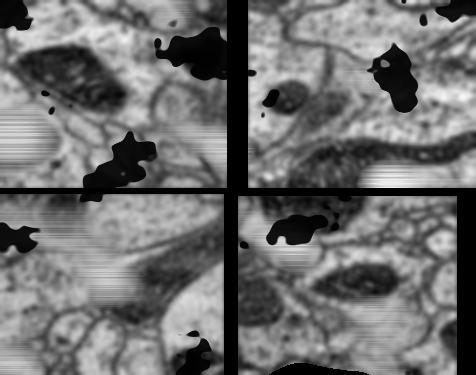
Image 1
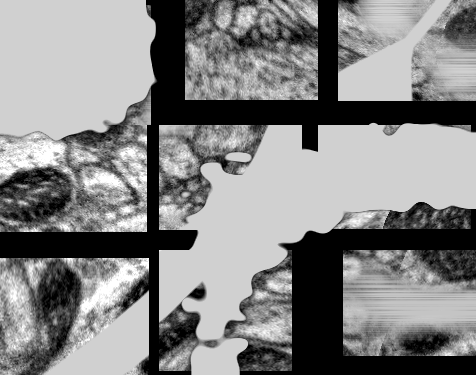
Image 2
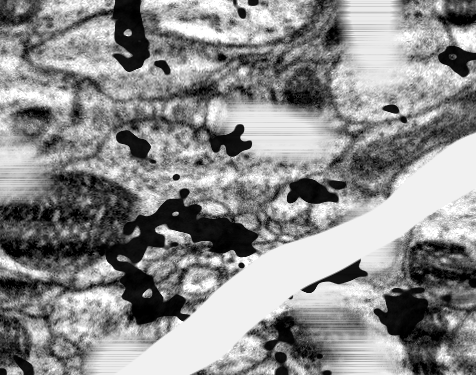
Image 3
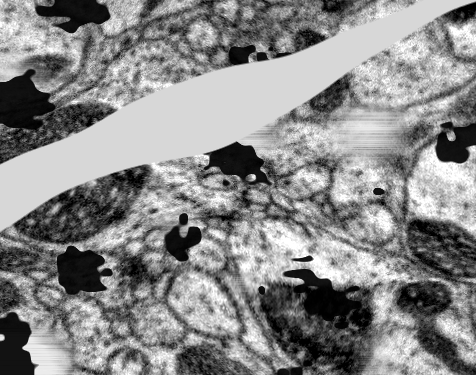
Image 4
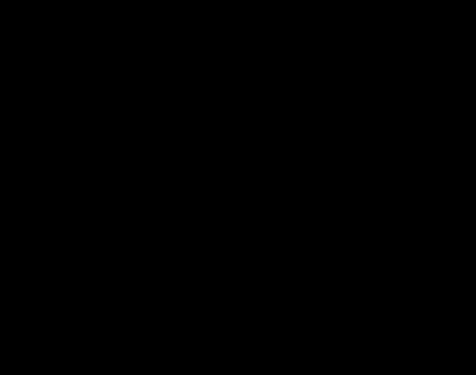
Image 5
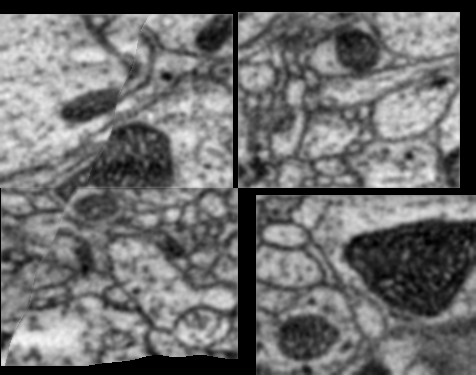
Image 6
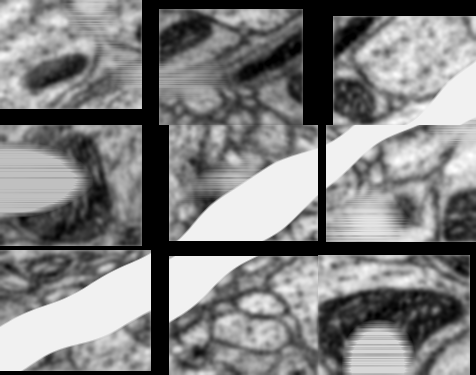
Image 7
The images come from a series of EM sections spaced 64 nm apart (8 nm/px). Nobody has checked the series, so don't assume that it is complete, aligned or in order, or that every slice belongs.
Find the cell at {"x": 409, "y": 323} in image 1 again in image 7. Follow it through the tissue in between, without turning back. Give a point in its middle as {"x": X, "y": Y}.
{"x": 249, "y": 363}

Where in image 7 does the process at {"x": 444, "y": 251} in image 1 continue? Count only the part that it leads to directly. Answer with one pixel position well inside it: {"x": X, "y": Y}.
{"x": 257, "y": 303}

